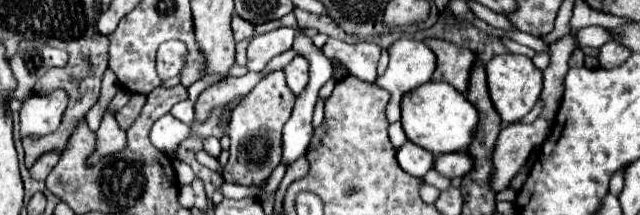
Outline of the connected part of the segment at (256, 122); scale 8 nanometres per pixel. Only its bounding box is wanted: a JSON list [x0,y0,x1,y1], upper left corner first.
[224,72,296,184]

